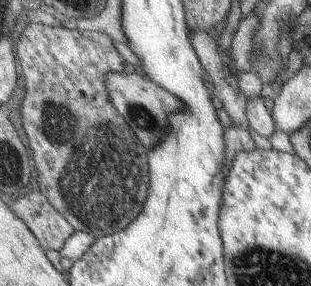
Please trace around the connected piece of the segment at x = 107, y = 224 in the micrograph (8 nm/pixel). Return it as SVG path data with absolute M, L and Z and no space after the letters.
M29 23L21 37L17 37L17 57L25 82L25 94L17 106L32 151L40 192L76 231L92 233L96 238L125 231L145 203L149 165L143 143L133 139L135 133L131 129L121 129L129 125L115 109L106 86L107 74L125 71L123 57L111 37L94 31L70 31L61 26Z

